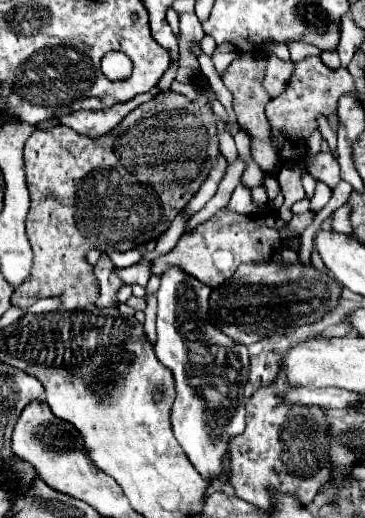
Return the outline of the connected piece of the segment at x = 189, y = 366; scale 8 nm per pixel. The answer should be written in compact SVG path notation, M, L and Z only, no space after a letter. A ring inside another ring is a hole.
M178 267L164 273L158 289L158 343L154 347L158 361L174 375L174 437L208 481L222 471L230 437L244 431L244 385L248 383L250 369L248 347L232 343L228 335L212 327L208 319L210 293L208 285L186 273L178 273Z

